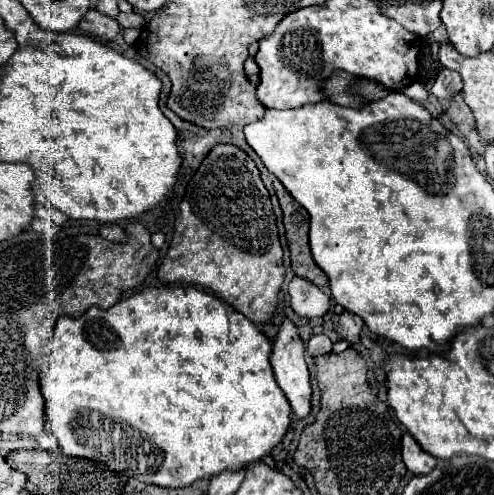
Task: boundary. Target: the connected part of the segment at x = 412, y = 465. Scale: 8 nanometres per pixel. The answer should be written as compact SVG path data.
M409 432L403 434L401 438L401 454L403 454L403 462L405 466L413 472L413 474L429 474L435 464L437 464L437 458L429 456L427 452L421 450L421 446L413 440L413 436L409 436Z

